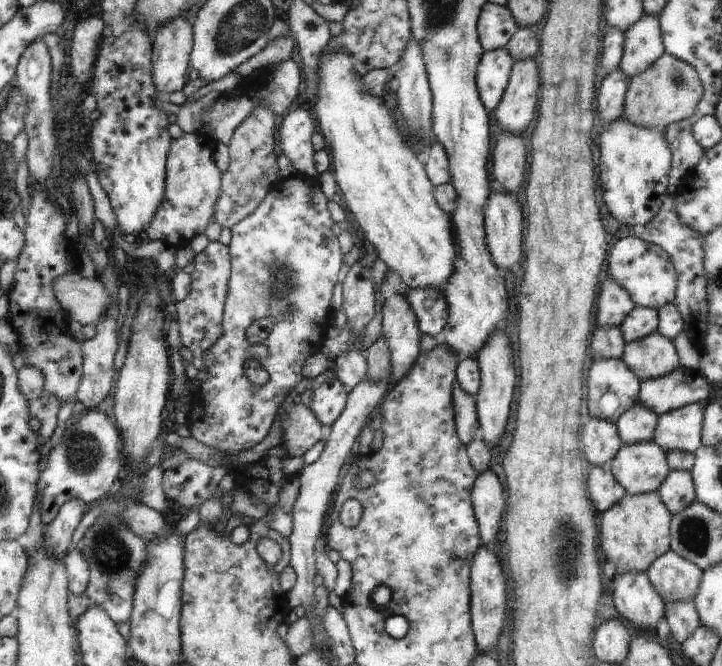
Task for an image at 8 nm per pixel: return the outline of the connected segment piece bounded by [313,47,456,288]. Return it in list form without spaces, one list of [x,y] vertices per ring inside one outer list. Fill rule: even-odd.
[[[322,50],[318,66],[318,86],[316,86],[314,112],[322,137],[326,140],[328,152],[332,153],[331,172],[337,183],[337,190],[344,205],[353,212],[359,229],[364,233],[368,247],[376,250],[378,258],[396,274],[400,281],[410,288],[440,288],[448,282],[454,272],[454,244],[452,244],[452,226],[448,216],[434,198],[434,184],[426,175],[423,160],[416,156],[411,148],[402,142],[398,128],[394,124],[392,110],[388,110],[382,100],[374,94],[362,90],[362,77],[356,74],[354,62],[346,50]]]

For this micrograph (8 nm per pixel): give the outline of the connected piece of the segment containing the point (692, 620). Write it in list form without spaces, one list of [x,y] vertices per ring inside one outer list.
[[[668,600],[665,603],[665,619],[674,640],[681,645],[701,624],[694,600]]]

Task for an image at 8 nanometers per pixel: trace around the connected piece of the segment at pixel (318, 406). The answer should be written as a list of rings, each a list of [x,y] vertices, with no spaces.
[[[327,379],[320,386],[314,387],[313,392],[309,410],[322,425],[332,426],[346,406],[348,390],[340,380]]]

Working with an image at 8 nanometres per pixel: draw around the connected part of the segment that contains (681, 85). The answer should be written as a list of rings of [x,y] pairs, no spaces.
[[[665,53],[652,66],[630,78],[622,117],[639,126],[665,130],[674,122],[696,115],[702,92],[703,86],[696,70],[688,62]]]

